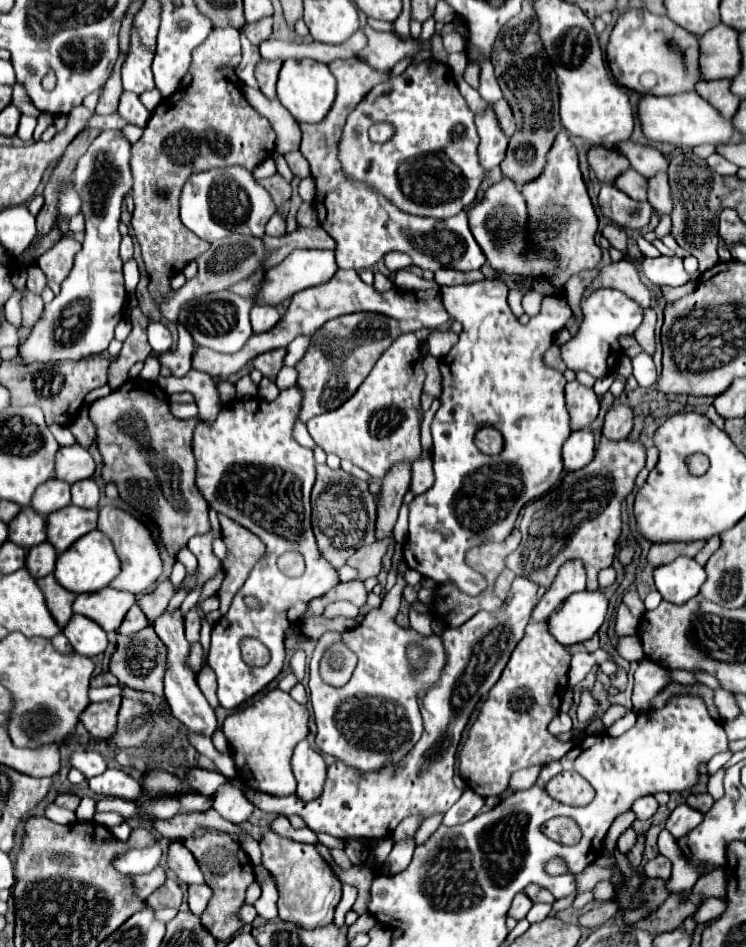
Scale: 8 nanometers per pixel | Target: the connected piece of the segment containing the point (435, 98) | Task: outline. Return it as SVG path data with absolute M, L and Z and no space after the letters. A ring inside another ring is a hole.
M426 59L408 65L402 75L376 85L358 103L344 127L340 159L352 179L370 183L398 209L412 215L448 219L474 201L484 179L476 155L478 141L474 113L460 95L452 69L446 63ZM374 123L390 123L394 127L392 139L386 143L370 141L368 129Z

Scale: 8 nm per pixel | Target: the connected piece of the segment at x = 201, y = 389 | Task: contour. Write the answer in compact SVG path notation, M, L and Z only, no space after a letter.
M190 369L184 377L158 377L158 385L166 393L178 393L178 391L190 391L196 397L196 405L200 409L200 417L204 421L212 421L214 415L220 411L220 395L216 389L216 383L206 373Z

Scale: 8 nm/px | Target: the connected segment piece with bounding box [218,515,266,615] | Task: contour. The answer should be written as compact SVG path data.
M220 515L222 525L222 537L228 549L228 555L224 559L224 581L218 591L220 599L220 613L224 615L230 609L230 603L234 595L244 585L250 569L258 561L258 557L264 555L264 543L244 527L238 527L232 519L226 519L226 515Z

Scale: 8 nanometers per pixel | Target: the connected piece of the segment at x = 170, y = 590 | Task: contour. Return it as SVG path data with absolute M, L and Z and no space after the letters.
M166 579L166 581L160 581L154 591L144 593L144 595L138 599L138 605L142 607L142 611L144 611L144 615L150 619L150 623L152 623L152 619L156 619L156 617L160 615L160 611L164 611L164 609L168 607L168 601L170 601L172 595L174 595L174 587L172 587L172 583Z

